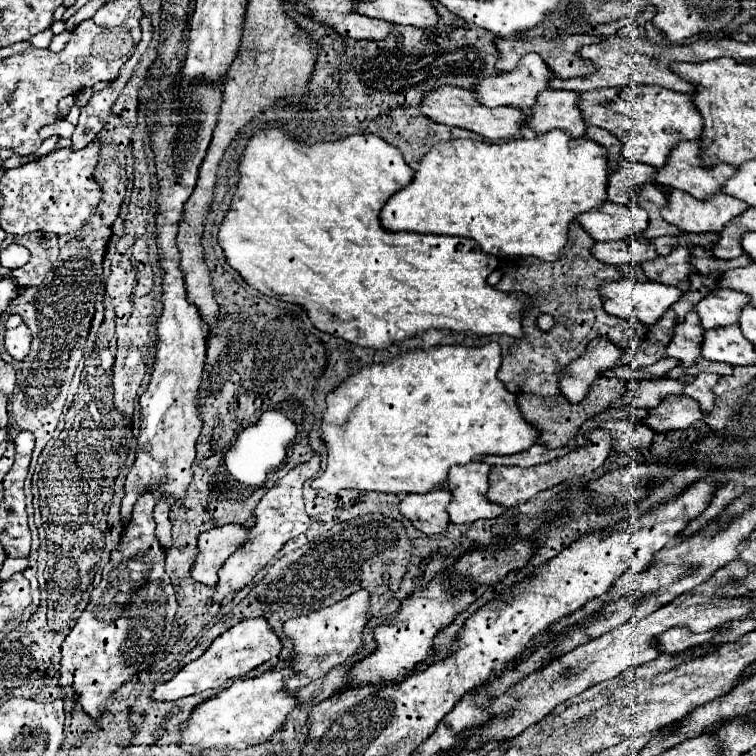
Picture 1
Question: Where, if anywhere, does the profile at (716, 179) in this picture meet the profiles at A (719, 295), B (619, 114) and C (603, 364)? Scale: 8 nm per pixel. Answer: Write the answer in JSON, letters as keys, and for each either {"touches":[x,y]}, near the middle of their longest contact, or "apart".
{"A":"apart","B":{"touches":[676,145]},"C":"apart"}

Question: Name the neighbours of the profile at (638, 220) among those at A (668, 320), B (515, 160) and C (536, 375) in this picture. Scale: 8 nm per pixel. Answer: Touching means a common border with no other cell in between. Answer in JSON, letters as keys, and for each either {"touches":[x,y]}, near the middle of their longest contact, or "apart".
{"A":"apart","B":{"touches":[591,210]},"C":{"touches":[586,230]}}

